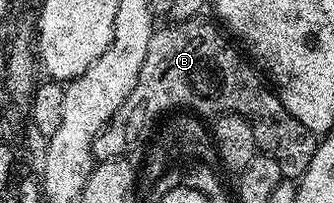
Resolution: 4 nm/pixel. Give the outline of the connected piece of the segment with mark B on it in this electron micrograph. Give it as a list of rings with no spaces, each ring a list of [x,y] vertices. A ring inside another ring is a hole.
[[[203,19],[181,20],[172,23],[172,28],[160,27],[155,31],[137,86],[133,86],[133,94],[125,98],[117,114],[113,114],[109,123],[100,130],[93,142],[92,157],[99,162],[126,157],[131,154],[127,152],[133,151],[143,139],[146,141],[152,135],[155,119],[157,124],[160,117],[172,110],[190,110],[203,118],[236,112],[247,119],[249,126],[253,126],[256,149],[276,160],[284,178],[298,181],[305,170],[309,170],[309,162],[313,162],[316,133],[301,126],[301,122],[285,110],[268,81],[247,65],[248,57],[222,31],[219,33]]]

